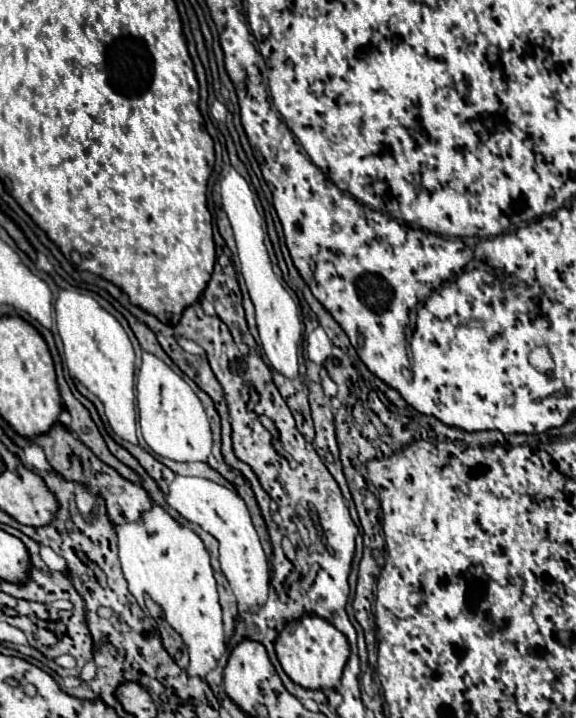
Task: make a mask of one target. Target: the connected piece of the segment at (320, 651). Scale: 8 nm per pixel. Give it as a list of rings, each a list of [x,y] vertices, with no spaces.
[[[306,615],[304,619],[290,621],[276,639],[276,655],[286,675],[306,689],[338,687],[342,669],[350,657],[350,645],[344,633],[318,615]]]

